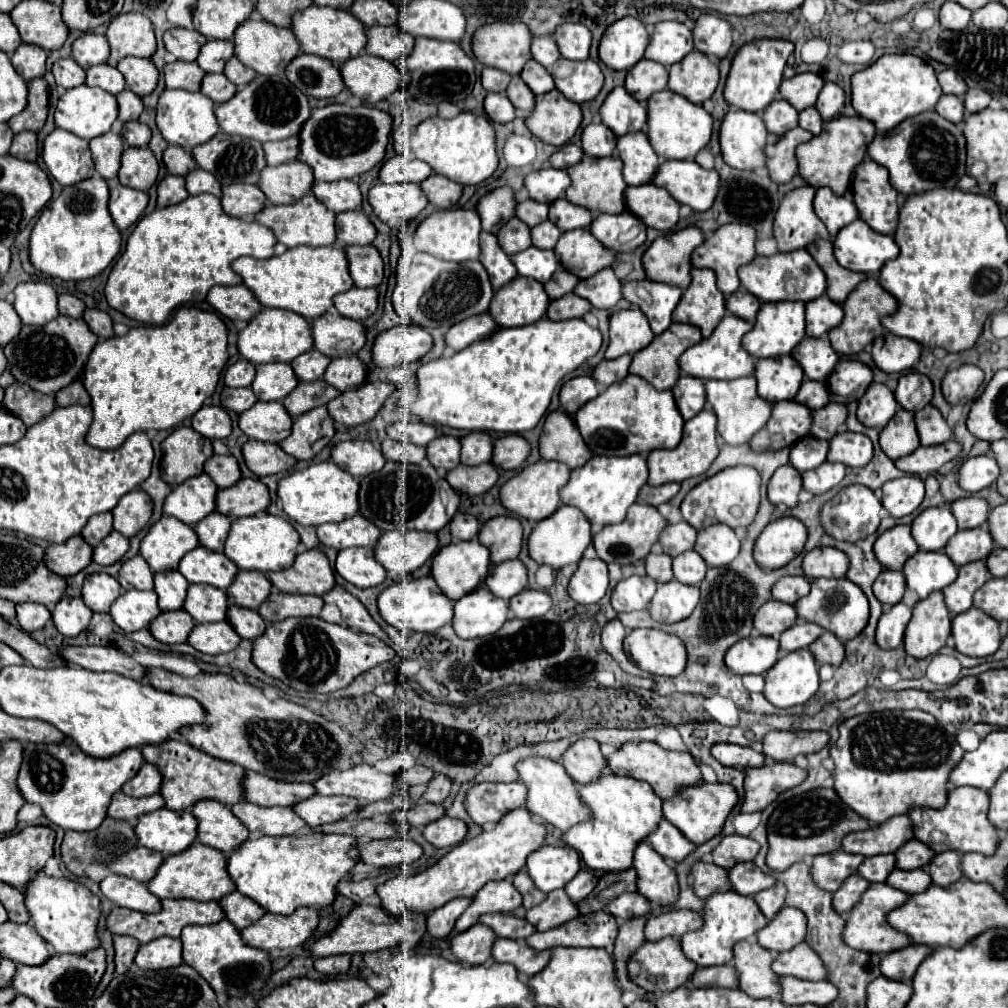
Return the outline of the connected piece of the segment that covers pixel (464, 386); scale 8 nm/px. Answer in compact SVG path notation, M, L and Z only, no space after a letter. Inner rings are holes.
M547 317L537 323L515 327L515 329L497 329L491 337L475 341L463 351L457 351L453 357L441 357L429 361L417 369L419 395L411 407L411 413L423 423L447 425L463 431L497 431L497 433L521 433L533 429L545 415L553 391L559 381L581 367L589 357L601 349L601 333L593 329L583 319L571 321L551 321Z

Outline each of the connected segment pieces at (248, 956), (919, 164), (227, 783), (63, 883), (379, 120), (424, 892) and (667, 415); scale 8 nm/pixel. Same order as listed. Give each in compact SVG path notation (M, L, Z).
M221 919L219 923L213 925L187 925L181 931L181 941L183 941L183 961L191 965L199 975L215 989L215 991L225 991L227 995L233 997L243 997L257 993L265 977L271 975L271 957L263 949L255 949L243 943L239 937L239 931L231 921Z
M925 111L919 117L905 119L901 125L897 125L897 129L889 131L887 137L877 135L871 141L867 153L871 159L875 159L879 165L883 165L889 171L891 185L895 185L895 189L899 193L905 193L905 195L925 193L931 189L955 189L959 179L965 175L965 137L963 137L963 131L955 123L943 119L937 111Z
M167 739L159 745L143 745L141 753L147 763L159 769L163 777L161 797L165 799L165 805L173 811L189 809L193 803L201 799L215 799L215 801L221 801L223 805L233 805L233 803L243 801L241 779L243 779L245 769L241 765L211 757L181 739Z
M39 871L25 887L25 907L29 911L31 925L51 947L55 947L55 953L87 953L99 947L95 933L101 915L99 897L93 895L83 883L67 877L49 877Z
M331 103L327 107L313 109L311 117L305 121L299 133L301 145L297 159L311 165L315 181L339 181L363 175L383 161L391 123L393 119L389 113L367 105L349 107Z
M519 807L507 813L493 829L481 831L477 837L455 845L433 867L411 877L397 875L379 885L377 895L381 899L381 907L391 917L401 917L405 911L429 915L431 911L443 907L451 899L473 897L487 881L507 879L507 875L513 877L519 869L523 869L527 855L539 849L543 839L545 839L545 825L535 821L525 807Z
M629 375L621 383L609 385L595 401L589 401L575 415L577 429L593 455L633 455L653 449L675 449L681 441L683 417L671 391L657 391L639 375Z

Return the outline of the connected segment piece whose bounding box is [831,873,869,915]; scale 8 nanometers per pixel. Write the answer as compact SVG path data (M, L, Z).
M853 873L851 877L847 877L841 887L831 895L833 897L833 909L841 915L847 913L847 909L851 909L851 905L855 905L855 901L859 901L859 893L863 893L863 889L867 889L869 881L863 881L863 877L859 877L857 873Z

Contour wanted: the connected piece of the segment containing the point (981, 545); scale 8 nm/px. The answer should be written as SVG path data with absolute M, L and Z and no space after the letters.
M981 525L975 529L967 529L967 531L957 531L955 537L951 537L951 541L945 547L945 553L951 557L951 561L961 567L965 563L971 561L979 561L979 559L987 559L991 555L991 551L995 549L993 537L989 533L989 525Z

